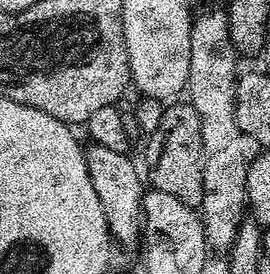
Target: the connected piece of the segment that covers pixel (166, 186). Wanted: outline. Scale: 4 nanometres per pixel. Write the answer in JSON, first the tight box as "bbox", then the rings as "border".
{"bbox":[145,102,203,209],"border":[[[171,102],[164,107],[161,114],[161,123],[158,124],[157,130],[153,130],[146,137],[147,140],[147,174],[145,170],[146,179],[151,179],[150,187],[156,192],[164,192],[165,194],[173,194],[173,198],[180,199],[193,209],[198,209],[203,203],[203,143],[201,142],[201,118],[198,117],[197,110],[194,109],[190,102],[183,102],[183,104],[175,104],[179,102]]]}

